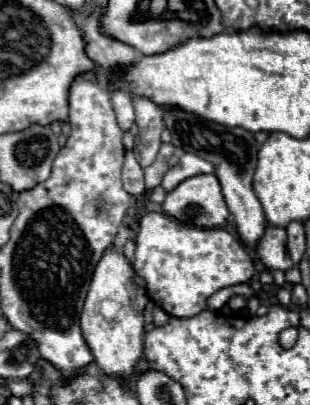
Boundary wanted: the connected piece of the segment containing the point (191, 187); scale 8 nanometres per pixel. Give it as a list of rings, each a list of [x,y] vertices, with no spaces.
[[[194,175],[166,195],[164,211],[192,227],[220,227],[230,211],[216,175]]]

